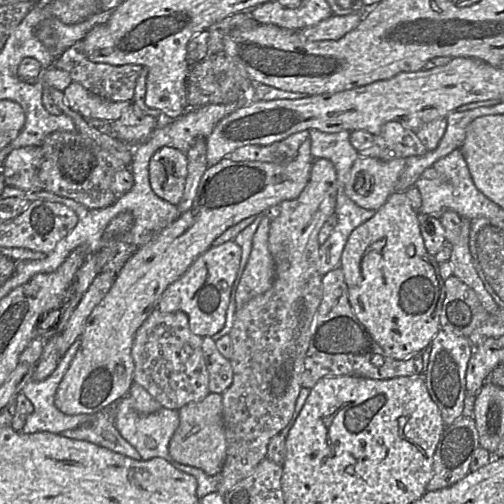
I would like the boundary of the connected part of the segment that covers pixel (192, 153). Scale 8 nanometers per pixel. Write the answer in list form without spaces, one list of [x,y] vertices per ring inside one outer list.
[[[198,138],[186,153],[187,176],[181,200],[176,205],[180,214],[190,207],[200,179],[209,166],[206,158],[206,143],[206,138]]]

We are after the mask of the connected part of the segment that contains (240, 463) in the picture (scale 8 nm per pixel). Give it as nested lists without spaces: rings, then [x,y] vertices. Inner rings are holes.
[[[315,159],[303,191],[297,198],[281,202],[279,215],[270,221],[268,248],[275,264],[272,286],[235,312],[235,320],[228,333],[232,343],[229,360],[233,368],[233,381],[222,394],[226,460],[217,492],[224,496],[266,458],[270,440],[288,425],[294,415],[302,389],[301,377],[309,347],[310,326],[322,299],[322,276],[318,272],[318,234],[323,224],[334,214],[337,188],[337,172],[333,163],[327,159]]]

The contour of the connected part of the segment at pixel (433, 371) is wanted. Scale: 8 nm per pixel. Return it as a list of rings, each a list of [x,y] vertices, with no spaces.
[[[441,328],[421,353],[424,364],[422,378],[432,400],[439,408],[445,426],[452,424],[464,414],[466,370],[473,351],[474,348],[467,337]]]

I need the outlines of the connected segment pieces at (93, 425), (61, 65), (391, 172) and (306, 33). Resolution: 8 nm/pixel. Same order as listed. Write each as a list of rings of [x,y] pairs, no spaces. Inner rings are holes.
[[[112,403],[97,413],[92,420],[70,430],[60,433],[61,436],[93,443],[134,460],[141,460],[137,450],[129,444],[115,427],[116,403]]]
[[[82,40],[66,49],[55,61],[53,66],[69,73],[72,82],[81,84],[91,93],[113,102],[132,101],[141,65],[126,64],[121,66],[107,63],[94,63],[83,53]]]
[[[358,157],[344,185],[344,194],[357,206],[377,211],[394,192],[404,171],[405,158],[382,161]]]
[[[358,13],[331,15],[327,19],[301,30],[299,33],[309,41],[337,40],[356,28],[363,17]]]

